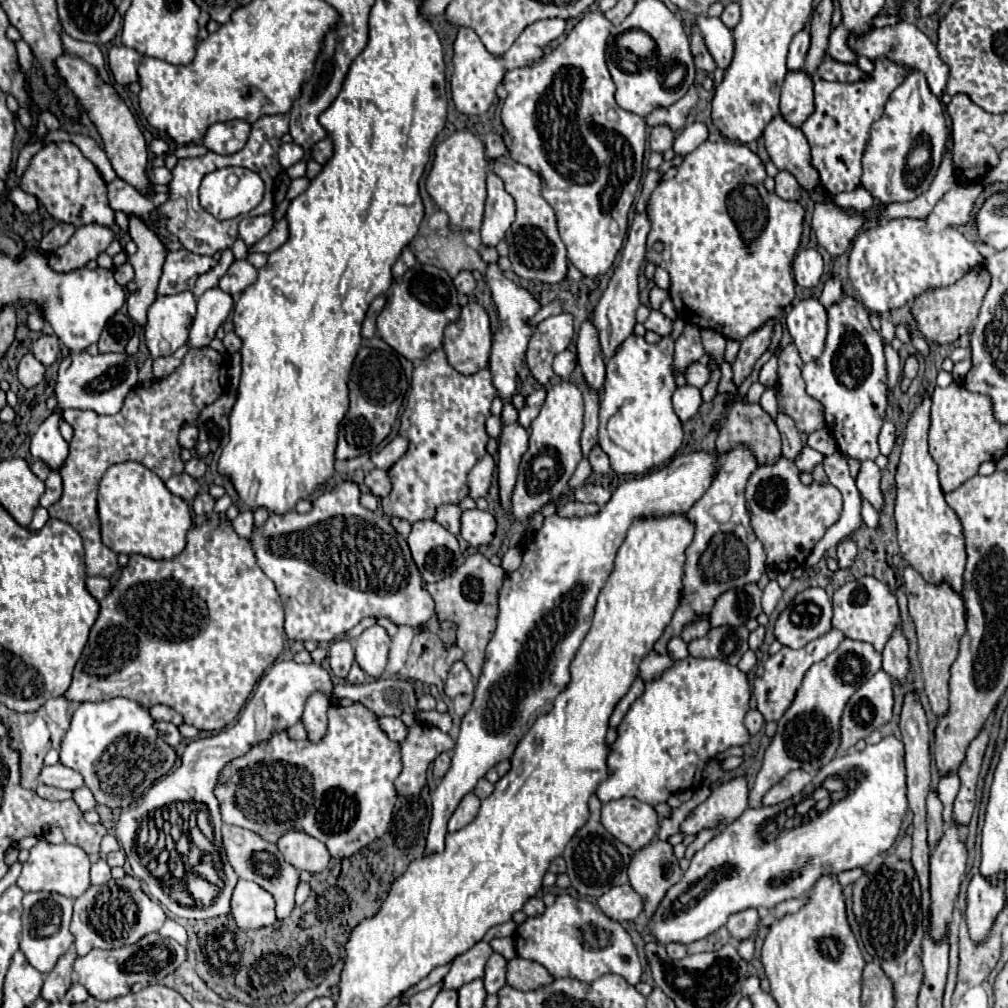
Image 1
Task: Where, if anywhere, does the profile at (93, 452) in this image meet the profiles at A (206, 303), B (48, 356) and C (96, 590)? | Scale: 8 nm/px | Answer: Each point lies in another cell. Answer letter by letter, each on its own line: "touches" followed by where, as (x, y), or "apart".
A: touches (198, 347)
B: apart
C: touches (100, 575)

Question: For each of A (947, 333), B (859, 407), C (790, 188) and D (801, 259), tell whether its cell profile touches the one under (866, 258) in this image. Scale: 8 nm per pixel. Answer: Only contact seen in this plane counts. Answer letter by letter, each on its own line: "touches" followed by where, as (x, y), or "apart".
A: touches (948, 285)
B: touches (864, 306)
C: apart
D: apart

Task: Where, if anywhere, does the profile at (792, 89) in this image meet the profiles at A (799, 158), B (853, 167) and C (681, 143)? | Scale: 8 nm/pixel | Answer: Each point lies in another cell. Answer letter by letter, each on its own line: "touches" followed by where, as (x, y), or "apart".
A: touches (787, 120)
B: touches (813, 101)
C: apart

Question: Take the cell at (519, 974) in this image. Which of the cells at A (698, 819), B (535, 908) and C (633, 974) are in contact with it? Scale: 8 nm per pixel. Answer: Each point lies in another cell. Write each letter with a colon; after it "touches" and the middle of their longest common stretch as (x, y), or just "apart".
A: apart
B: apart
C: touches (539, 963)

